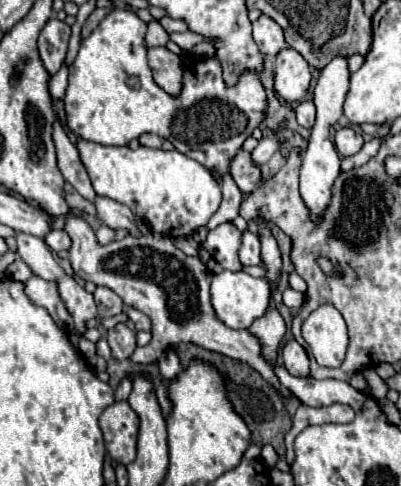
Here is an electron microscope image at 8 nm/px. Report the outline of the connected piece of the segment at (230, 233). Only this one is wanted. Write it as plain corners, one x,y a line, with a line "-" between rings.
219,224
215,230
211,230
201,244
199,258
211,272
231,270
239,272
243,264
239,262
237,254
241,248
241,232
231,224

